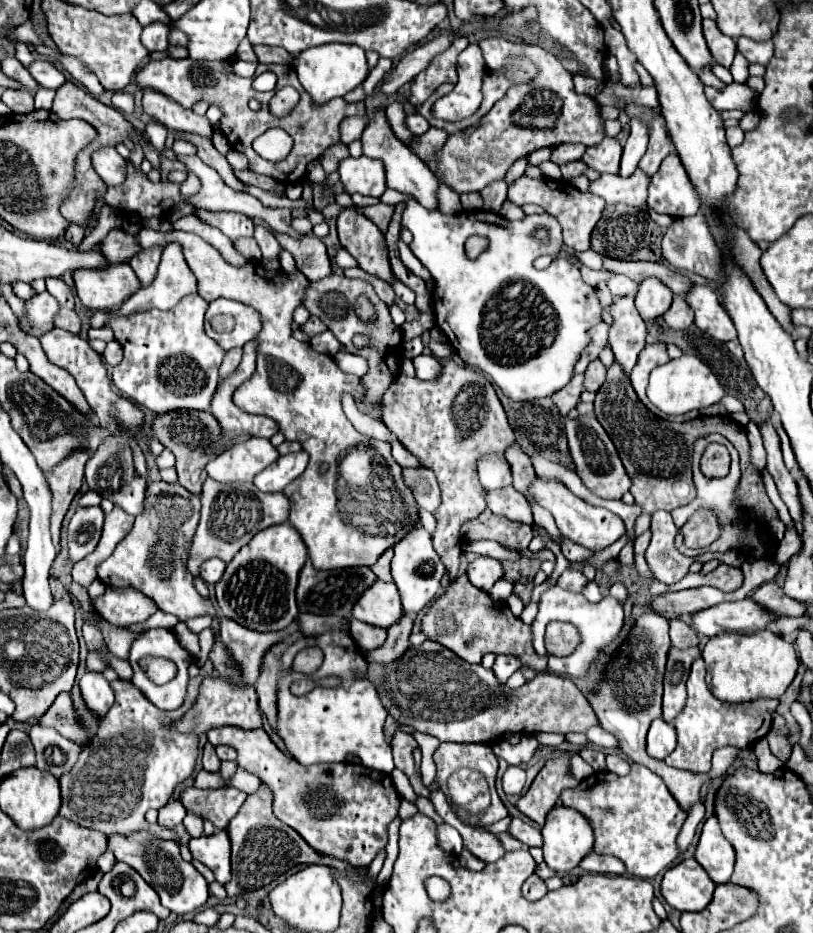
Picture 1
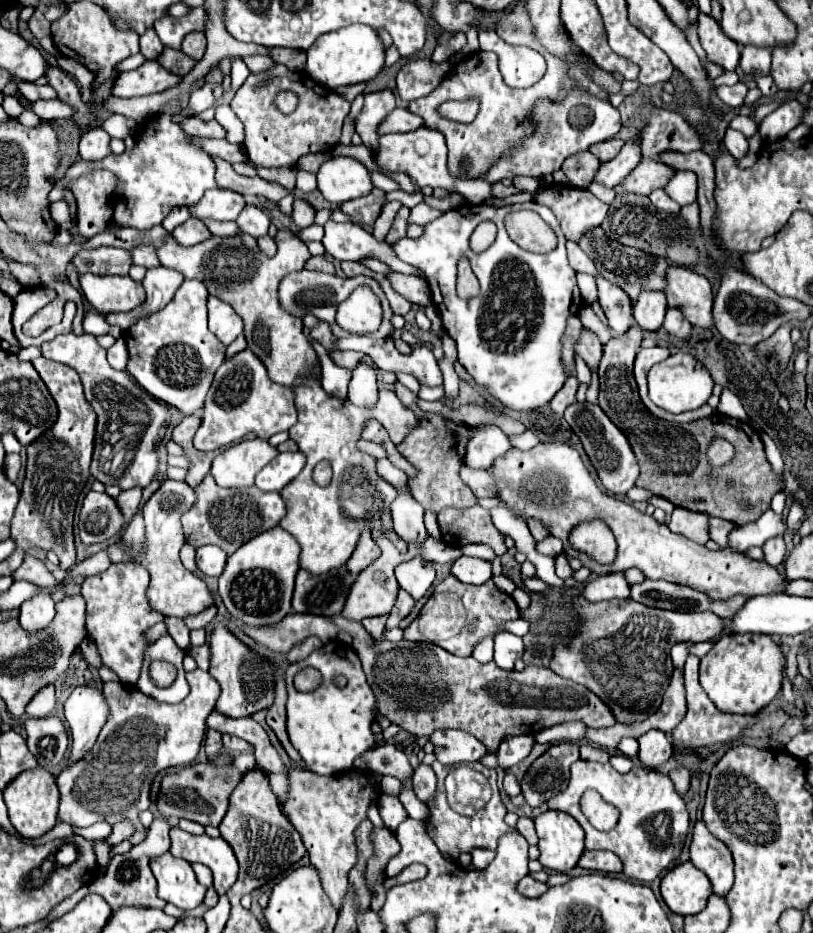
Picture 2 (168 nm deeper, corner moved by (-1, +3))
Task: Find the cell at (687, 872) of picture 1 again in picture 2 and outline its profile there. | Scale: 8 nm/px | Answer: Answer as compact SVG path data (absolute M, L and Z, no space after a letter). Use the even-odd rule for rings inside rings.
M691 860L677 864L661 880L661 896L665 904L681 916L701 912L711 894L711 882L707 882L707 876L695 868Z

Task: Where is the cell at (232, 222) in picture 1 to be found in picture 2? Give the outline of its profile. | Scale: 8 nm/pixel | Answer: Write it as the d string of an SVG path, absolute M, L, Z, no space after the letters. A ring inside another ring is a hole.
M213 188L213 190L207 190L207 194L197 204L191 204L189 212L199 220L211 218L211 220L227 222L227 220L237 220L243 206L245 206L245 198L241 194Z

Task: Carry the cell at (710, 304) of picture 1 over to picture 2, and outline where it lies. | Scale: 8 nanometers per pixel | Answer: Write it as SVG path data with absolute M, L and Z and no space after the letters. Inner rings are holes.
M671 266L667 270L667 302L683 312L683 316L699 328L713 328L713 290L705 276Z

